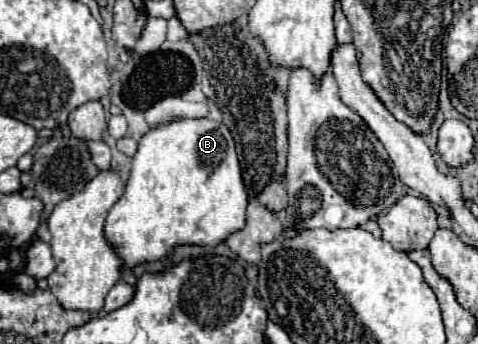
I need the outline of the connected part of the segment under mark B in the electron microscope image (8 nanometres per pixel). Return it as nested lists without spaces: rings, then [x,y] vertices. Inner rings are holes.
[[[184,118],[156,130],[152,128],[140,138],[124,194],[106,216],[104,236],[120,258],[122,270],[132,270],[138,264],[168,258],[176,246],[218,246],[232,232],[242,230],[246,206],[248,194],[226,124],[210,118]]]

